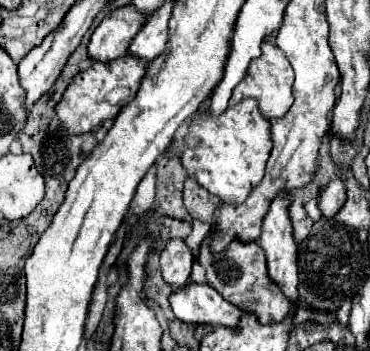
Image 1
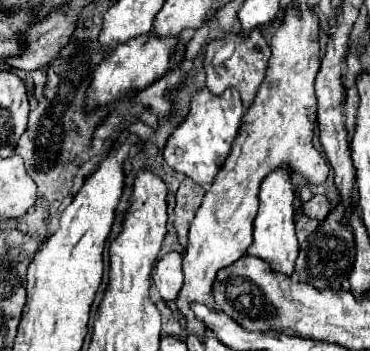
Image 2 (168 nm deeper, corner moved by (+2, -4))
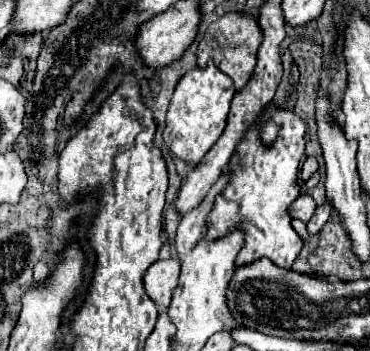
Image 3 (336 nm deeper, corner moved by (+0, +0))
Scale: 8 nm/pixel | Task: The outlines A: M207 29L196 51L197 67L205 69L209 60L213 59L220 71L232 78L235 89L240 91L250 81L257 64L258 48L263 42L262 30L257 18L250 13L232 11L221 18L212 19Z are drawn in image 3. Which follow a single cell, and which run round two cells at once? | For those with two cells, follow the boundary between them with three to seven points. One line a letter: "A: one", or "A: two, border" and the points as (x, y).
A: one

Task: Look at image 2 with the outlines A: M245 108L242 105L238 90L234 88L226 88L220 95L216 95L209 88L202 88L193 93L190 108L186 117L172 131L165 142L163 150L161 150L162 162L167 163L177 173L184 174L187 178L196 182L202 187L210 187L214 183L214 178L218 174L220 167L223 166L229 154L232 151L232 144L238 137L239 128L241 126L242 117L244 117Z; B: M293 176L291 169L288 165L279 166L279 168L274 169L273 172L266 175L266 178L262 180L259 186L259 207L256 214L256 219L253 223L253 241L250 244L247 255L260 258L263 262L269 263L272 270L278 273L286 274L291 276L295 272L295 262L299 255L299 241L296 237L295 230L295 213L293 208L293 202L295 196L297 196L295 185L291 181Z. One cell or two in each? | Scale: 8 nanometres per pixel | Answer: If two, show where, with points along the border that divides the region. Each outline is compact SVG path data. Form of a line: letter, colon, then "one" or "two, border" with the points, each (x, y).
A: one
B: one

